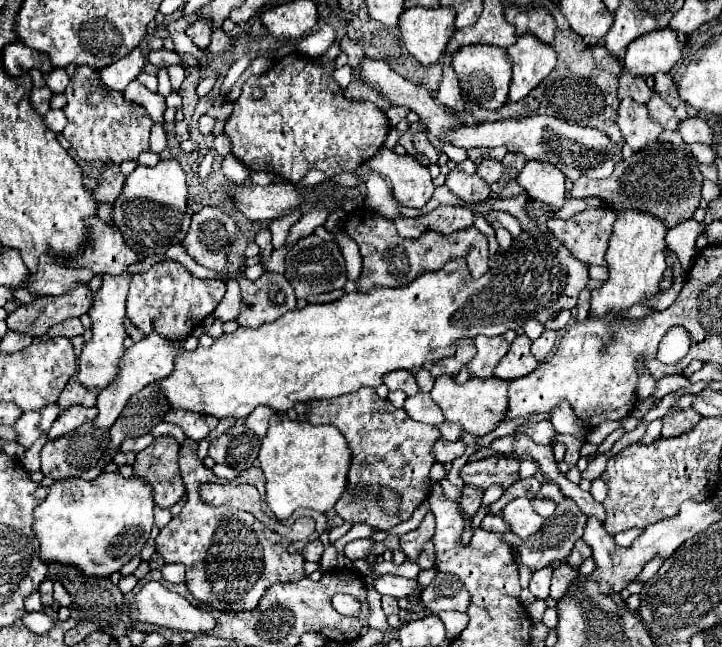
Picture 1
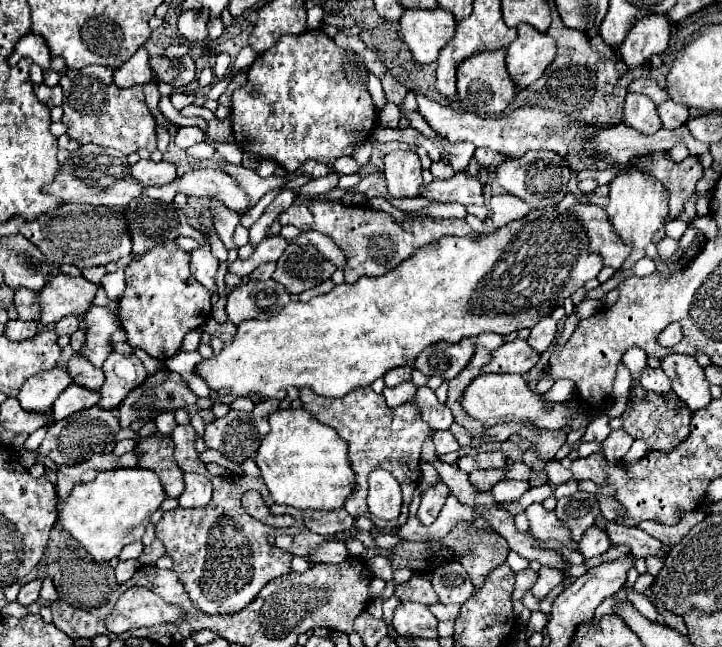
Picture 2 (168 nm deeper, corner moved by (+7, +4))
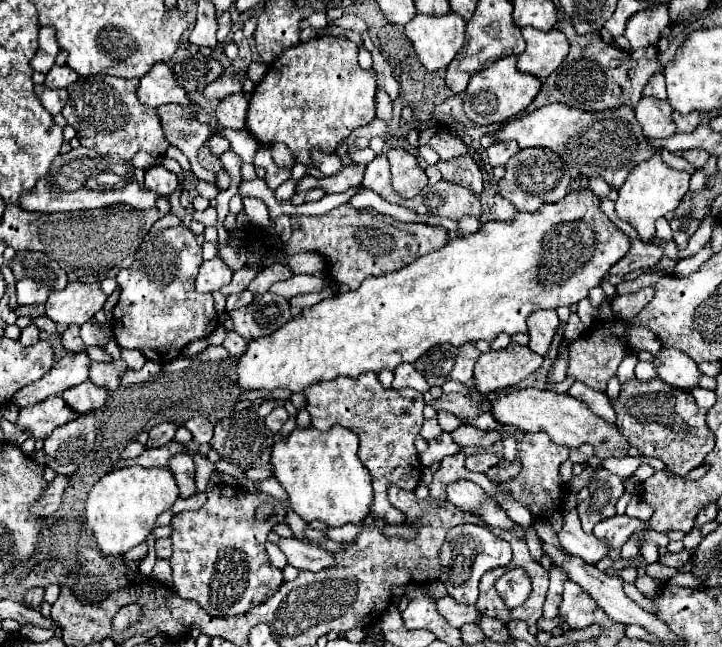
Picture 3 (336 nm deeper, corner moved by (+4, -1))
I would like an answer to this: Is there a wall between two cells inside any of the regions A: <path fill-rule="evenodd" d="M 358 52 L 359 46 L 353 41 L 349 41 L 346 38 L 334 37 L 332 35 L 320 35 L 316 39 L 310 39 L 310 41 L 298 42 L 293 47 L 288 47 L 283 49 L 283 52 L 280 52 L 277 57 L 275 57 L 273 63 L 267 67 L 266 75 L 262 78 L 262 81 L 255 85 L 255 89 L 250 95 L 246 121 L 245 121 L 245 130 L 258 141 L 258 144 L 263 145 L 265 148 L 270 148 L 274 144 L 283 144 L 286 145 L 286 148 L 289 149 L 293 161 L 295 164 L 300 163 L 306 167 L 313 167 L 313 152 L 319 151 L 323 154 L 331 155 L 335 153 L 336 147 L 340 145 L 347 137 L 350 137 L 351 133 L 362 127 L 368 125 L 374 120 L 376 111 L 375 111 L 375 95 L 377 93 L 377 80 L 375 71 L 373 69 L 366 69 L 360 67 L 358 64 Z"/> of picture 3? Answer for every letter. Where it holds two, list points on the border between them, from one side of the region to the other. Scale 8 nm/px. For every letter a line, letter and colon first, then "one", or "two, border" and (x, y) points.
A: one

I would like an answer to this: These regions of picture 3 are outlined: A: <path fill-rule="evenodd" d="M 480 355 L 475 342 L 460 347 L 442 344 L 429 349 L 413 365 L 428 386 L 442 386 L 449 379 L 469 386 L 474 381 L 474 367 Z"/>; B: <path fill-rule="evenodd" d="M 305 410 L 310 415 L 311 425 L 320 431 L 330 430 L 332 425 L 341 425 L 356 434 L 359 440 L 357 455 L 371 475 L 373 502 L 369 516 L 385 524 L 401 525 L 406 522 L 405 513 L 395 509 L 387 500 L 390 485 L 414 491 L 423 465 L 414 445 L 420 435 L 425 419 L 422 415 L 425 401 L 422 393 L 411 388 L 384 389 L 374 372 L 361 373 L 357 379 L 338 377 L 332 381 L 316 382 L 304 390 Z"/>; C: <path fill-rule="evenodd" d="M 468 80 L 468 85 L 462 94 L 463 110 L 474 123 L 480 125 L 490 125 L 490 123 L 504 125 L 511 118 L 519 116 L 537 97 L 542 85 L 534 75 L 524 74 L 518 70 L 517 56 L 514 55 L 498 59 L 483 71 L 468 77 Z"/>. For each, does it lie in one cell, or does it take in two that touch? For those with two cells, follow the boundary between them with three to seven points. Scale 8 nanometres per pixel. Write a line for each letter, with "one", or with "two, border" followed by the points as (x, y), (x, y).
A: one
B: one
C: one

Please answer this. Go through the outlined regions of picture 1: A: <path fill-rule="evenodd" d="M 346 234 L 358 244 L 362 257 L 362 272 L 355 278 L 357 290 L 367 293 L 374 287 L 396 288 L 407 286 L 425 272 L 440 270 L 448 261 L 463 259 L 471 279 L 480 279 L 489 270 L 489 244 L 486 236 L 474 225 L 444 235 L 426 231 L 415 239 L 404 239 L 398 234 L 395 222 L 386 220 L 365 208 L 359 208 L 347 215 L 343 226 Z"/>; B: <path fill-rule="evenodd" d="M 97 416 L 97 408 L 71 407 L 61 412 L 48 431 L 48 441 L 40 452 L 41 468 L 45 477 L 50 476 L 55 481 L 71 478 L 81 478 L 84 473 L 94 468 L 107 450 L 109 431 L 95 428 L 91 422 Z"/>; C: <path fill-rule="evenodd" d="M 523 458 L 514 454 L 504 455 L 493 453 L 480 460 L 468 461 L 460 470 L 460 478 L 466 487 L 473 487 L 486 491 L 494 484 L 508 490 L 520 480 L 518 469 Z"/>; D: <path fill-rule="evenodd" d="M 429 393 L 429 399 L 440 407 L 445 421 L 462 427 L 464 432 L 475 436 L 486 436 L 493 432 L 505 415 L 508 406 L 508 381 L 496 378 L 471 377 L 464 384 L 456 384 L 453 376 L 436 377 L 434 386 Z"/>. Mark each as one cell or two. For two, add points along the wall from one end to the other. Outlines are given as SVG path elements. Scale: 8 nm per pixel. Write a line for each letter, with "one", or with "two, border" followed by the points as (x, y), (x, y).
A: one
B: two, border (90, 423), (84, 423), (59, 438), (48, 439)
C: one
D: one

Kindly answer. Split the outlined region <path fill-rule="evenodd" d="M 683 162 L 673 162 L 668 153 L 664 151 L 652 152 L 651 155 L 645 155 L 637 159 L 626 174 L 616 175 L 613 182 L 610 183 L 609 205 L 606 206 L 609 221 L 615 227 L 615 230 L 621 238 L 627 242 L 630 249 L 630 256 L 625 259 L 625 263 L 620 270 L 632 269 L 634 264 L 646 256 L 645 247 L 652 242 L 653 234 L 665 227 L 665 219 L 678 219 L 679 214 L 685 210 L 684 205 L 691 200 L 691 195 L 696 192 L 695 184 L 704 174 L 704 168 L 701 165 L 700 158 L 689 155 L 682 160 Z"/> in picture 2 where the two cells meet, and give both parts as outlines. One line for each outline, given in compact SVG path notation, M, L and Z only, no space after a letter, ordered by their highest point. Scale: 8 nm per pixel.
M664 151L652 152L637 159L632 169L648 172L665 185L668 193L669 219L679 218L684 205L696 192L695 184L704 174L700 158L689 155L683 162L673 162Z
M629 169L626 174L616 175L613 182L610 183L609 205L606 206L609 221L615 227L615 230L621 238L627 242L630 249L630 256L625 259L625 263L620 270L632 269L634 264L646 256L645 247L652 242L653 234L665 227L665 219L669 215L668 193L665 185L651 176L648 172L636 169Z

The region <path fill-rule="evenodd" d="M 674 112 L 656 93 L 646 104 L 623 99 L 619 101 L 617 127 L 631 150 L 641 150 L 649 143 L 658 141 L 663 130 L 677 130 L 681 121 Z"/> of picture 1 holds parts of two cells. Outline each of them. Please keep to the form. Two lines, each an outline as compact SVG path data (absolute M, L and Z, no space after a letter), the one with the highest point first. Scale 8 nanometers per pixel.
M653 93L646 106L650 119L660 124L663 130L677 130L677 126L681 121L674 115L674 109L663 98Z
M632 99L619 101L617 127L625 143L633 151L658 141L659 134L663 132L660 124L650 119L646 104L636 103Z

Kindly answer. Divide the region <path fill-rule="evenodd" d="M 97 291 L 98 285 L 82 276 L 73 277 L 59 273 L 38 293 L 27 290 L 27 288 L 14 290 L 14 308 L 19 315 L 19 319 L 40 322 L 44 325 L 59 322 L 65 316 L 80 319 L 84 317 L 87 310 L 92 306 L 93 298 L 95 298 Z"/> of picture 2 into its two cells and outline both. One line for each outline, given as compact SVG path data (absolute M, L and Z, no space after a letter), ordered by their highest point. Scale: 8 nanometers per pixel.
M57 274L38 292L40 323L53 324L65 316L84 317L97 291L98 285L82 276Z
M21 288L14 290L14 308L18 313L18 318L23 321L40 322L40 307L38 303L38 293Z

